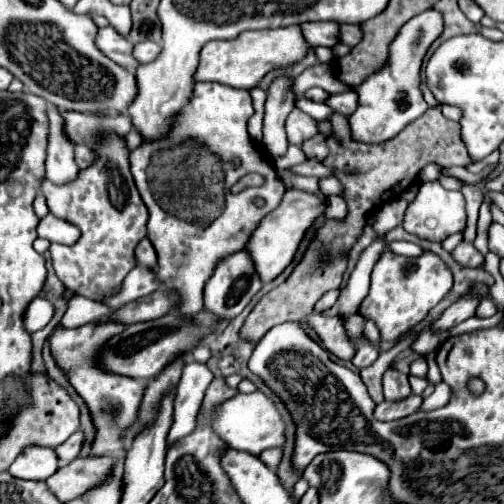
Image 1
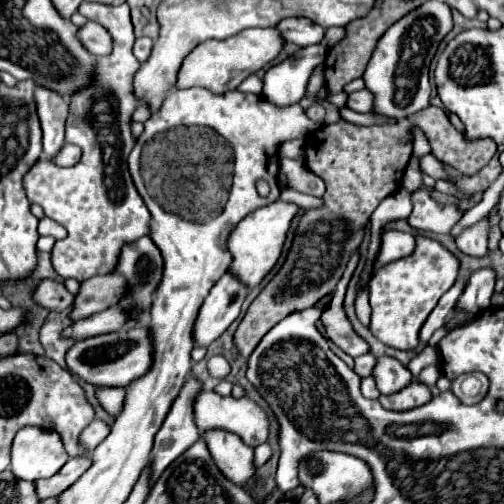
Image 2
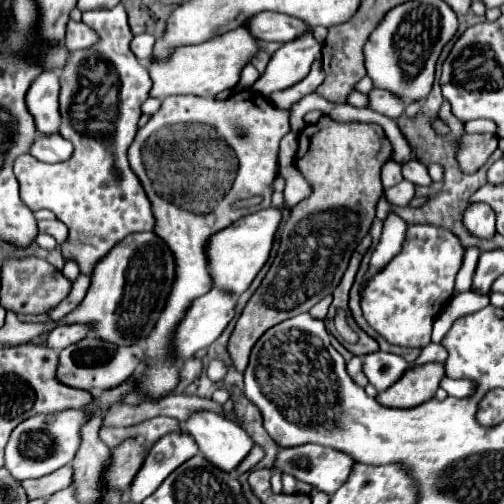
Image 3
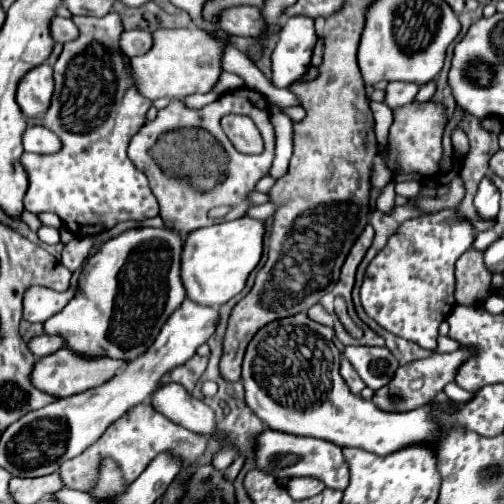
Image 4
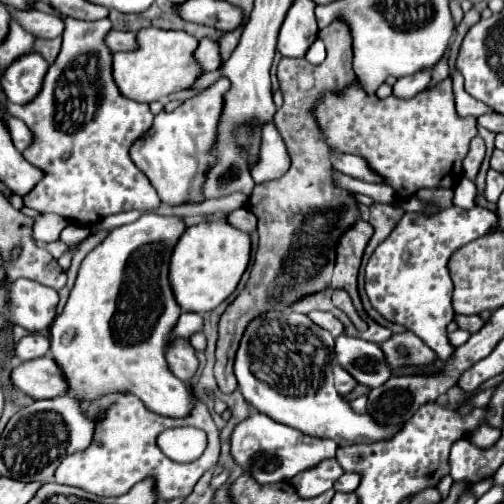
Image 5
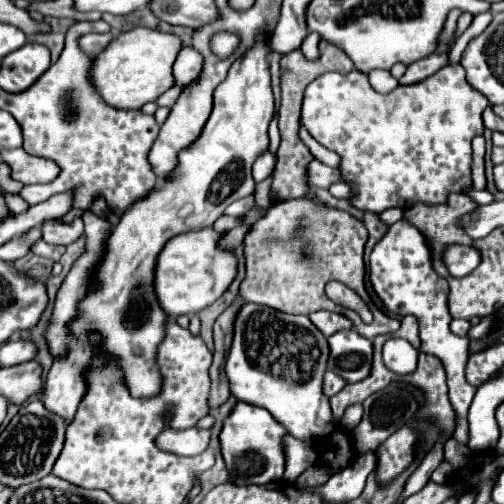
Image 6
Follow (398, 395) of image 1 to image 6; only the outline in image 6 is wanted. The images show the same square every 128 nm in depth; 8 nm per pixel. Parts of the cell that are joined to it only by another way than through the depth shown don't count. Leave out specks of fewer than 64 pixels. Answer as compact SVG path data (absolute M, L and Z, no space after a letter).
M340 330L328 336L330 356L328 370L342 376L346 382L358 382L370 374L372 342L356 330Z

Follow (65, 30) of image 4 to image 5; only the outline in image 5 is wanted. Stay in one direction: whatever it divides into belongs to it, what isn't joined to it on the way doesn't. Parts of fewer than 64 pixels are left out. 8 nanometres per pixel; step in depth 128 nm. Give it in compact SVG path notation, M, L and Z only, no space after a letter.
M8 8L10 16L30 34L36 38L56 38L64 30L64 22L60 16L44 14L38 10L20 10L20 8Z

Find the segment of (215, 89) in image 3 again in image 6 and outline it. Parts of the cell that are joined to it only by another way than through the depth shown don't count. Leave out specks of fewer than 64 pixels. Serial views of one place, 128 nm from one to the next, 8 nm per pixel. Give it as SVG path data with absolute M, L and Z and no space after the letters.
M132 28L118 34L100 54L92 56L92 66L88 70L90 84L108 106L120 110L138 110L146 102L154 102L174 84L172 64L180 48L180 40L172 34L150 28Z

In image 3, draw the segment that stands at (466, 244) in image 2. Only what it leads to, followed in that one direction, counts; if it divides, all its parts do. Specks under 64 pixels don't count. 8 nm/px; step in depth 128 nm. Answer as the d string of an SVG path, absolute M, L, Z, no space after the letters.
M472 202L466 212L464 212L464 226L474 234L474 236L480 236L480 238L492 238L496 228L494 228L494 222L496 222L496 214L494 210L484 204L484 202Z

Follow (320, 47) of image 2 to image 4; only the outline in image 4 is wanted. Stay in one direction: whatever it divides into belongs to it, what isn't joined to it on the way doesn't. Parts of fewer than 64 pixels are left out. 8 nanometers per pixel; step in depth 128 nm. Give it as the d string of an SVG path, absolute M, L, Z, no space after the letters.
M290 16L286 20L272 54L272 82L276 88L286 88L308 70L316 40L312 18Z

